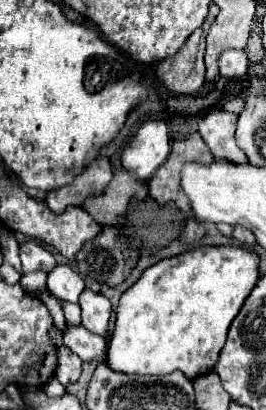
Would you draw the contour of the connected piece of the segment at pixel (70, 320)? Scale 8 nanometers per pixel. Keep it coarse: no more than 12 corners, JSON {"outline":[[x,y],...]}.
{"outline":[[63,303],[67,325],[81,325],[81,309]]}

